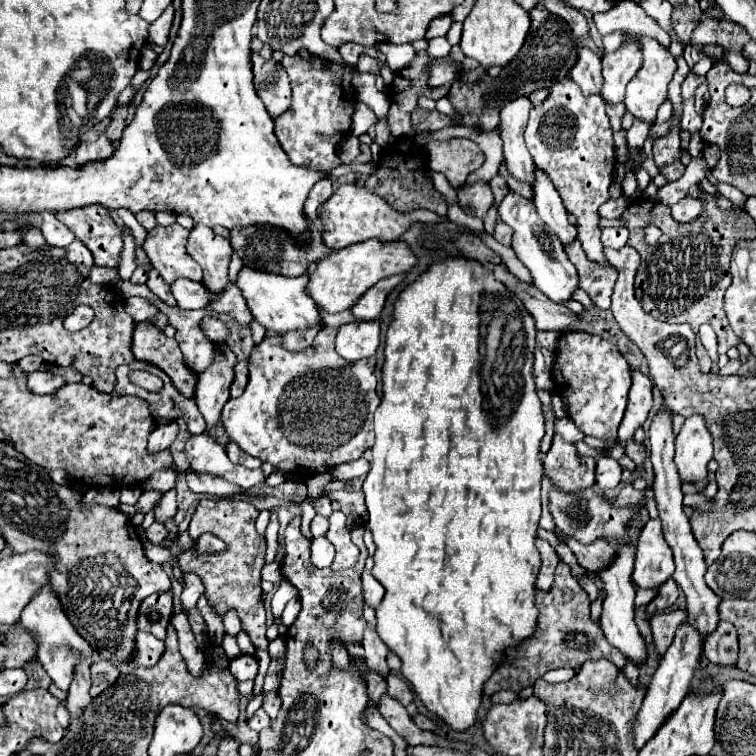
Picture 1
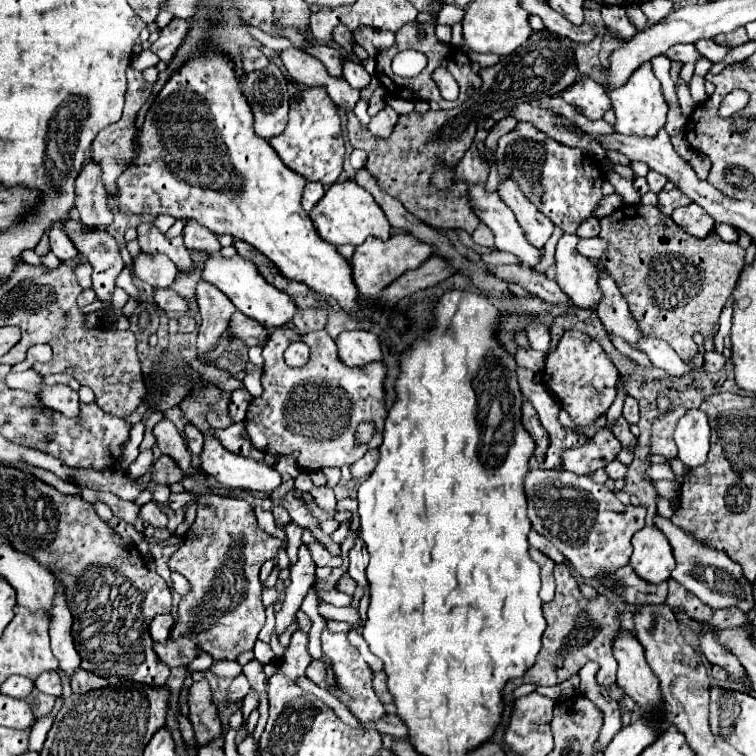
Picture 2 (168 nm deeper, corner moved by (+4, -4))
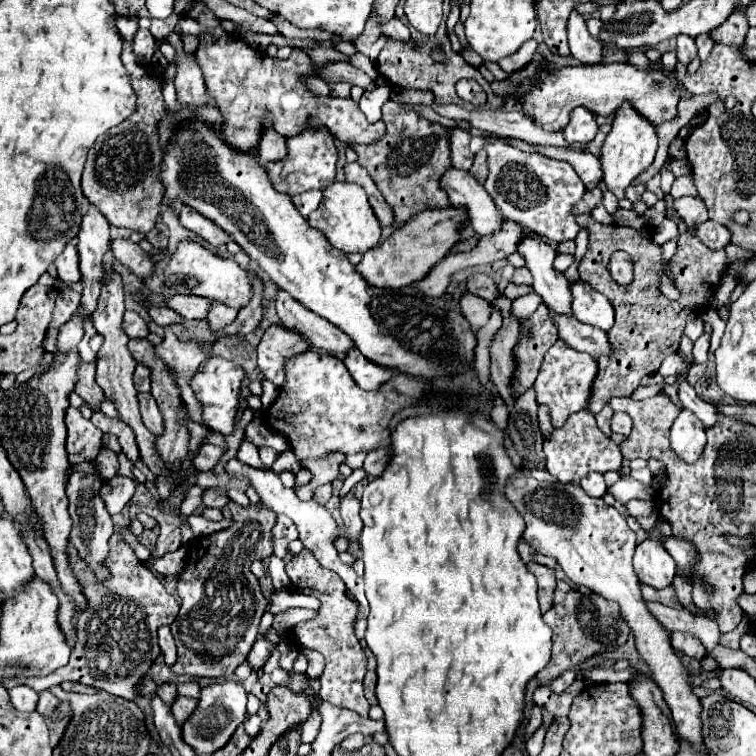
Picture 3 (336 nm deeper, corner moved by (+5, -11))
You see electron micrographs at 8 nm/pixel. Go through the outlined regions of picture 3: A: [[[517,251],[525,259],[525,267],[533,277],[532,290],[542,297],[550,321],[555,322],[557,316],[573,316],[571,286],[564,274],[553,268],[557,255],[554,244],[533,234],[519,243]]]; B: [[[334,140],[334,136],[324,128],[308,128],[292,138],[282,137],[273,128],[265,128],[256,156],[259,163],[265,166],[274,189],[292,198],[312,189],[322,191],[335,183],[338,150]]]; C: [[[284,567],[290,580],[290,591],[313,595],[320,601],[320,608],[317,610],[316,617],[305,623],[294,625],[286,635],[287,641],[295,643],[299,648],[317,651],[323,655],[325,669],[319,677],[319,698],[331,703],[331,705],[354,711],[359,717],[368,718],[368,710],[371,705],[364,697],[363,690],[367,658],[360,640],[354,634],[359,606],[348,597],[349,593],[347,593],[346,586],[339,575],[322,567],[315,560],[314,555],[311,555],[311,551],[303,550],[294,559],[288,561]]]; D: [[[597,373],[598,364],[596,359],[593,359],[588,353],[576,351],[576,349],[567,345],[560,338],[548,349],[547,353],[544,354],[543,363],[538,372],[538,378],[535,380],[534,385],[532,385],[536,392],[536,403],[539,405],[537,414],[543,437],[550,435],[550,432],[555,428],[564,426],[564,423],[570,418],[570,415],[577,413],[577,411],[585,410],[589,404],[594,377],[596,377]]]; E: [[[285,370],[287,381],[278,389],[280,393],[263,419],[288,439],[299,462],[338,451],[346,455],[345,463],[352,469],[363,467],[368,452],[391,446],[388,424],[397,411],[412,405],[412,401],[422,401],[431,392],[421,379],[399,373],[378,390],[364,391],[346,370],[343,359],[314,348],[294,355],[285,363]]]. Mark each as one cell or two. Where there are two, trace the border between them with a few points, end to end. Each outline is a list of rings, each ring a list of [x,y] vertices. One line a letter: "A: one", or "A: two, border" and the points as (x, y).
A: one
B: two, border (286, 138), (287, 153), (285, 157), (280, 160), (267, 162), (264, 165)
C: one
D: two, border (539, 406), (544, 405), (546, 407), (550, 424), (554, 428)
E: one

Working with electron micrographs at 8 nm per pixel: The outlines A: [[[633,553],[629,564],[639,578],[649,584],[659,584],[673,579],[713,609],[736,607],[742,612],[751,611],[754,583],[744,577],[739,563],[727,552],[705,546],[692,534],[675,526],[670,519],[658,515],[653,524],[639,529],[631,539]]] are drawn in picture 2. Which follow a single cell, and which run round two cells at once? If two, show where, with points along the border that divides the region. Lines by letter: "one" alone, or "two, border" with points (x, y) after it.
A: two, border (652, 524), (664, 535), (671, 546), (675, 566), (670, 572), (670, 578)

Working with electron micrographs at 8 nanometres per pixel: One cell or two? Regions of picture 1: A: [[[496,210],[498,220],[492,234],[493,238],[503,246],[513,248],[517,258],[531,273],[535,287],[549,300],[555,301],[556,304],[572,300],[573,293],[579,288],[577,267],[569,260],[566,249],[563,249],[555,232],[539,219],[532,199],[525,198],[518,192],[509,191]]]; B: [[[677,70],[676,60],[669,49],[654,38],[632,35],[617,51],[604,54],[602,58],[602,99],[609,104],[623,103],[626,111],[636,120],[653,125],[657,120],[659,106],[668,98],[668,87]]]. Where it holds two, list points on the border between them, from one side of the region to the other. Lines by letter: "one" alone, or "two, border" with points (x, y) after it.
A: two, border (498, 220), (503, 221), (511, 229), (510, 245)
B: two, border (641, 36), (639, 38), (641, 65), (626, 84), (622, 102)

